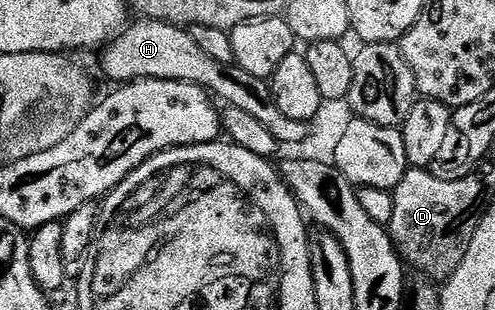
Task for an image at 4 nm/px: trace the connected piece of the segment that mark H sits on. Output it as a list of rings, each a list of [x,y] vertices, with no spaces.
[[[137,20],[126,25],[125,29],[100,51],[101,70],[110,78],[113,84],[128,84],[154,78],[155,80],[175,80],[190,82],[209,91],[210,95],[222,98],[229,108],[243,108],[252,118],[259,120],[277,143],[294,143],[303,141],[310,132],[310,123],[291,120],[283,116],[273,102],[271,86],[266,79],[251,76],[251,72],[243,72],[236,64],[218,64],[205,55],[195,44],[192,33],[169,22],[154,22],[152,20]]]

